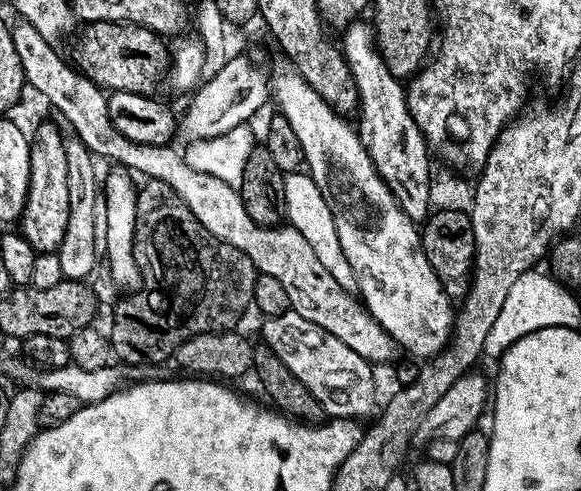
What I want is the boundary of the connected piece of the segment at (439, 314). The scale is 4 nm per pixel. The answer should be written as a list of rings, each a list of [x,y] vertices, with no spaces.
[[[297,72],[289,73],[273,75],[272,102],[278,105],[275,106],[277,113],[286,117],[288,124],[292,124],[292,132],[296,132],[300,139],[310,179],[316,188],[320,188],[320,196],[324,196],[332,212],[336,236],[340,236],[340,248],[344,248],[344,256],[348,256],[348,264],[352,264],[362,305],[392,335],[399,347],[405,353],[406,350],[410,353],[407,355],[425,360],[442,353],[450,340],[455,311],[452,309],[452,300],[442,291],[436,272],[432,272],[432,264],[428,264],[428,256],[424,256],[419,227],[403,212],[388,184],[384,184],[380,172],[376,172],[357,129],[351,123],[349,126],[346,123],[349,121],[337,114]]]

